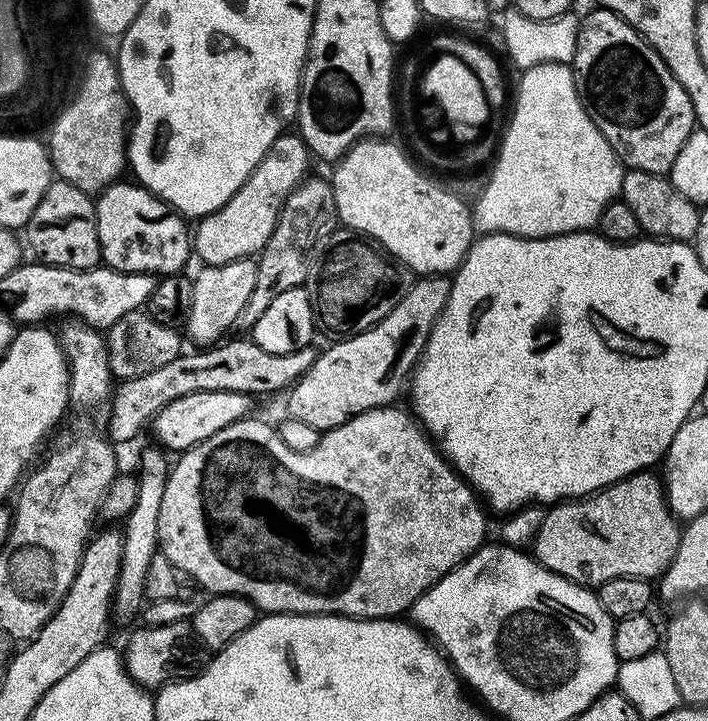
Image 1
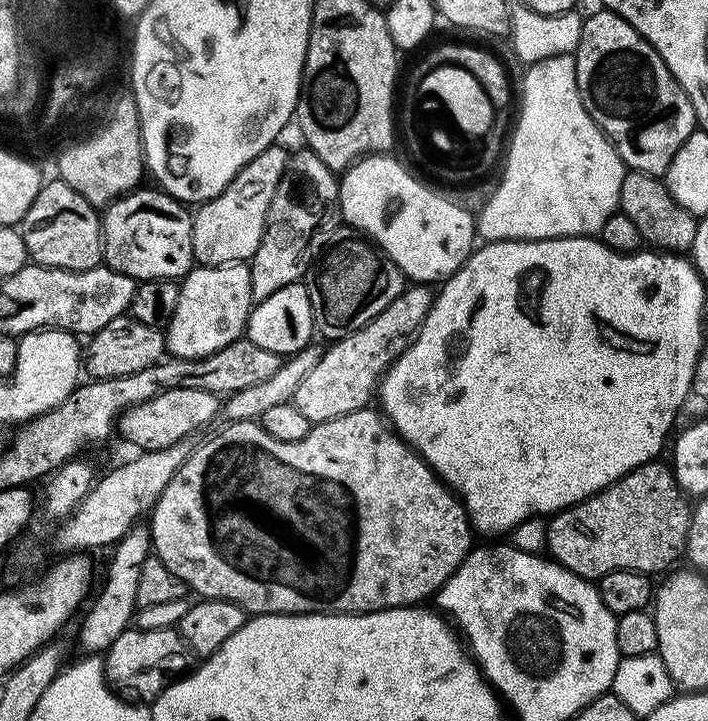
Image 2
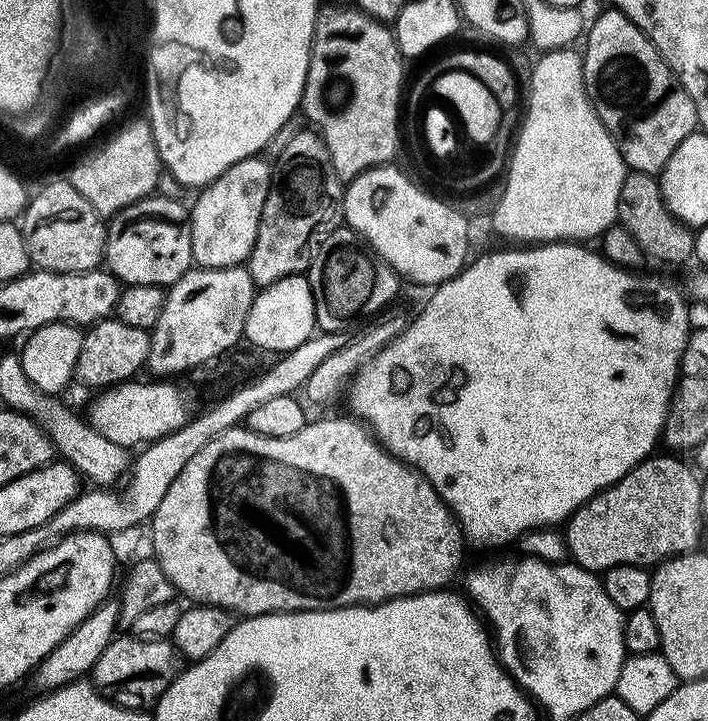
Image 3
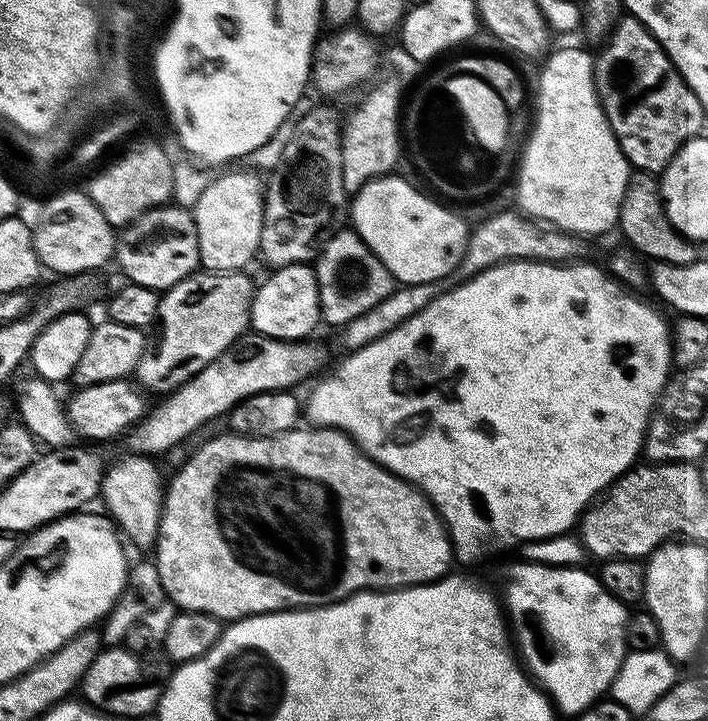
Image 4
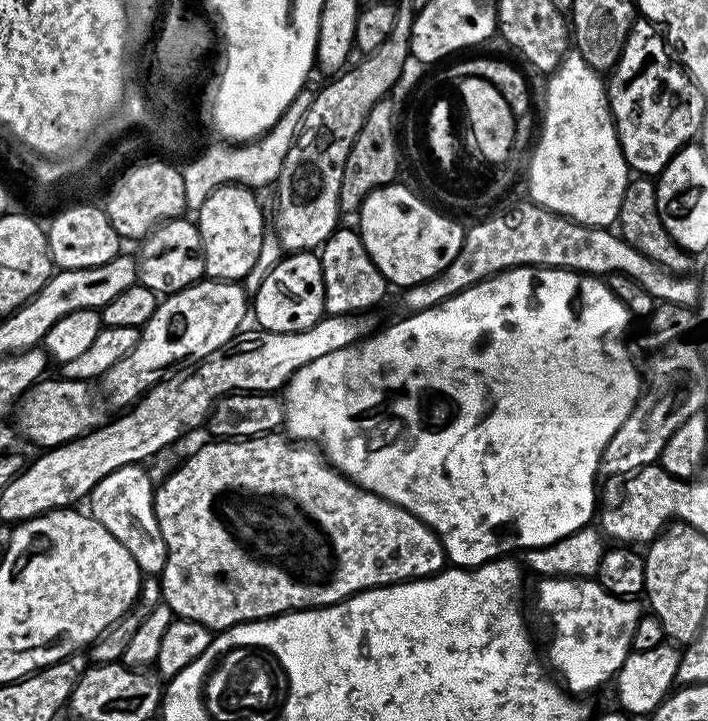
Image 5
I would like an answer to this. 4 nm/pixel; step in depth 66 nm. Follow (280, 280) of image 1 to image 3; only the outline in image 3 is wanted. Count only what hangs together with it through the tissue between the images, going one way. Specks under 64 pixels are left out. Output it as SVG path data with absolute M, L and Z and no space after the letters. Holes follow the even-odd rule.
M315 131L296 132L284 144L276 164L274 160L274 172L276 177L272 185L267 185L264 193L264 203L260 205L260 221L258 222L258 234L248 255L246 267L253 284L257 289L268 288L274 282L282 278L290 278L307 273L312 259L318 254L322 242L330 238L345 223L344 219L344 189L345 185L338 178L334 166L330 162L330 154L326 146Z

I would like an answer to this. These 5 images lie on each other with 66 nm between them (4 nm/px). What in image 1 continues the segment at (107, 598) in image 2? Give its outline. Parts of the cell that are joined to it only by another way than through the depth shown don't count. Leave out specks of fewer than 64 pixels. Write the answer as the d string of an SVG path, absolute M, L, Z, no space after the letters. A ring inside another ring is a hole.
M159 447L148 448L140 456L140 472L136 481L136 501L122 524L124 545L122 562L118 570L118 582L112 595L112 616L120 620L132 620L146 604L146 573L150 571L150 561L158 551L158 510L162 510L162 490L170 471L170 460Z

